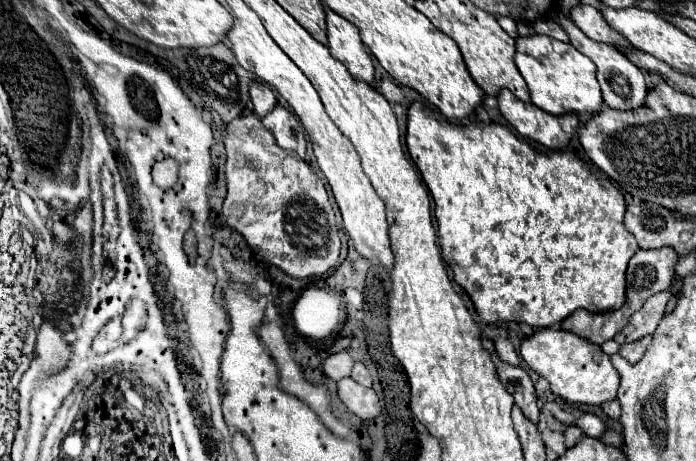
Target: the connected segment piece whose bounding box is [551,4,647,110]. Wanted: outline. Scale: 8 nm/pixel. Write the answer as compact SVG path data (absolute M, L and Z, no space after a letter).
M557 4L551 6L551 16L555 22L559 22L559 26L567 32L569 36L569 42L581 52L585 54L587 58L591 58L597 66L597 80L601 84L601 92L603 92L603 100L607 106L615 108L615 110L633 110L633 108L639 108L643 102L645 102L645 96L647 96L647 84L643 80L643 72L639 68L635 68L635 64L631 64L615 46L609 46L609 44L599 44L599 42L593 42L591 38L587 38L569 18L565 18L565 14L557 8Z

